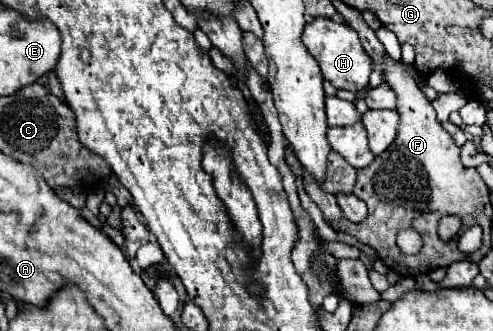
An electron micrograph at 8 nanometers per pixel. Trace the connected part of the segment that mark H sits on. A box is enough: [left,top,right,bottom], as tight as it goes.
[302,17,372,91]

